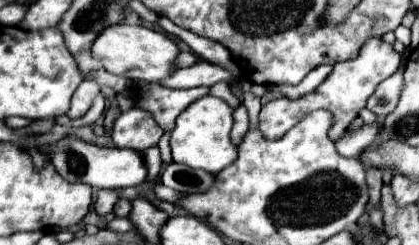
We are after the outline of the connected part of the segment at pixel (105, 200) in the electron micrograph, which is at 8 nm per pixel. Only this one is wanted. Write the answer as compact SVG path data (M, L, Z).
M99 189L97 201L95 201L95 211L99 215L109 215L117 201L119 201L119 193L115 189Z

